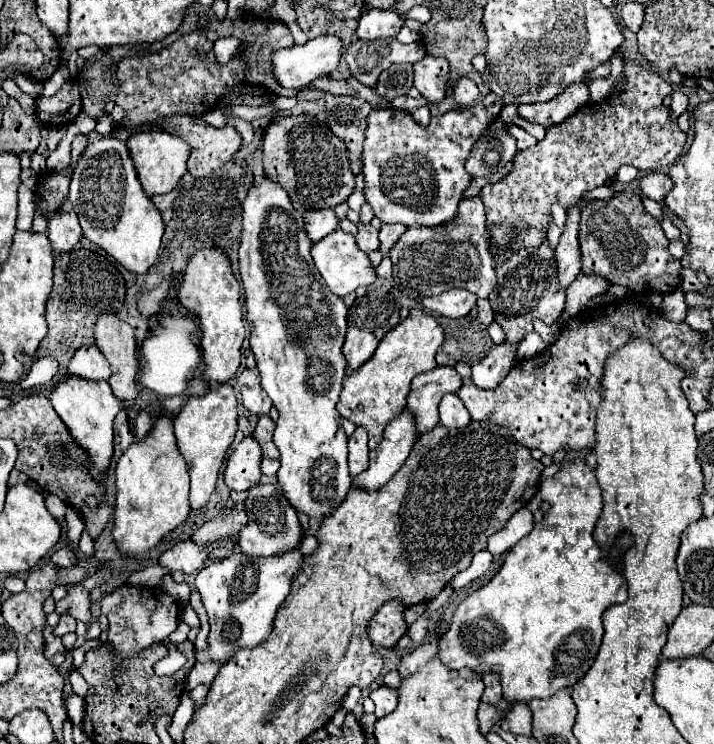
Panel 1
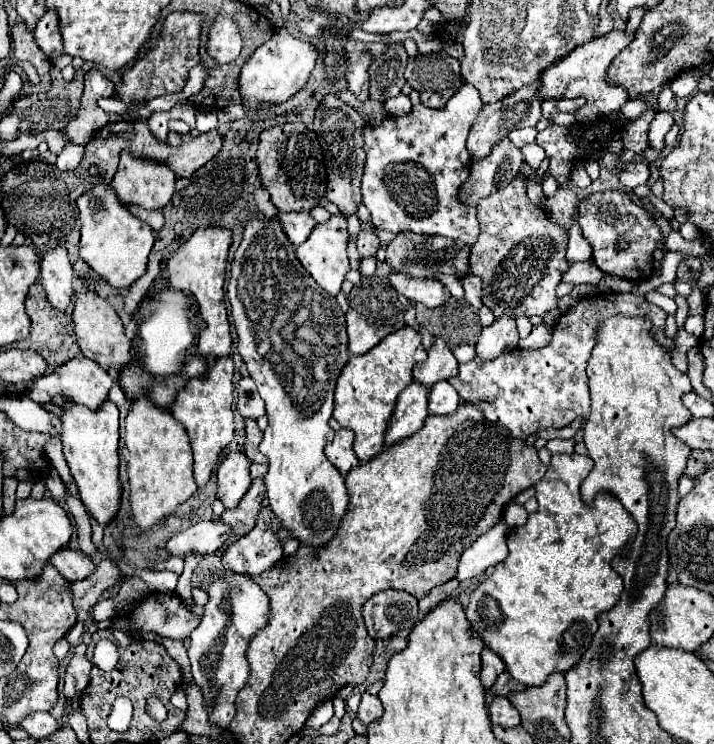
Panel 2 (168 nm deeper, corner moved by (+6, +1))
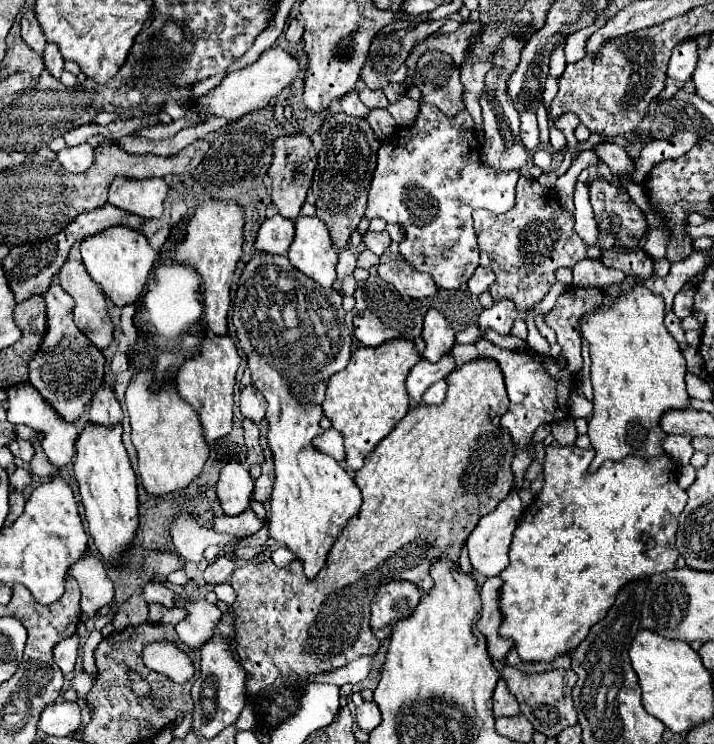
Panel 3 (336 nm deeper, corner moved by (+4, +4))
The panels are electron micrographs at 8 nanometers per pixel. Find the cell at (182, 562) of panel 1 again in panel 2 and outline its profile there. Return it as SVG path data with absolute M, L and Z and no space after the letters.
M204 520L196 526L178 532L166 544L166 552L170 556L186 558L186 556L208 556L216 550L224 548L224 542L230 538L230 526L222 522Z

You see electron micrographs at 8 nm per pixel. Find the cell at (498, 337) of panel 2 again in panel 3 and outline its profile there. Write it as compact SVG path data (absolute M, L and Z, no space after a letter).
M498 299L494 301L492 307L480 311L478 323L482 331L486 327L492 327L500 335L508 335L516 317L520 317L520 311L516 311L516 305L510 299Z

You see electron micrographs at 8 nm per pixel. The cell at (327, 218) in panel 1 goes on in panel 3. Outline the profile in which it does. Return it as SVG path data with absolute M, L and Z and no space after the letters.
M274 215L266 219L258 231L254 251L256 253L272 253L272 255L286 255L294 237L294 223Z

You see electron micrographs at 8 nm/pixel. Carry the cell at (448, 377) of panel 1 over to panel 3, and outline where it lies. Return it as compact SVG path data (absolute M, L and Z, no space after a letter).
M428 309L426 313L422 337L426 341L424 359L432 363L436 363L454 345L454 331L452 327L448 327L448 321L444 319L444 315L440 315L440 311L436 309Z

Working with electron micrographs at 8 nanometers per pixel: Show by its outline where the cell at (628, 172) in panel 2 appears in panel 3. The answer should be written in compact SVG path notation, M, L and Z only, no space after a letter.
M602 141L594 147L594 153L610 167L614 175L622 175L630 179L630 173L634 171L634 161L626 155L624 147L612 143L612 141Z

